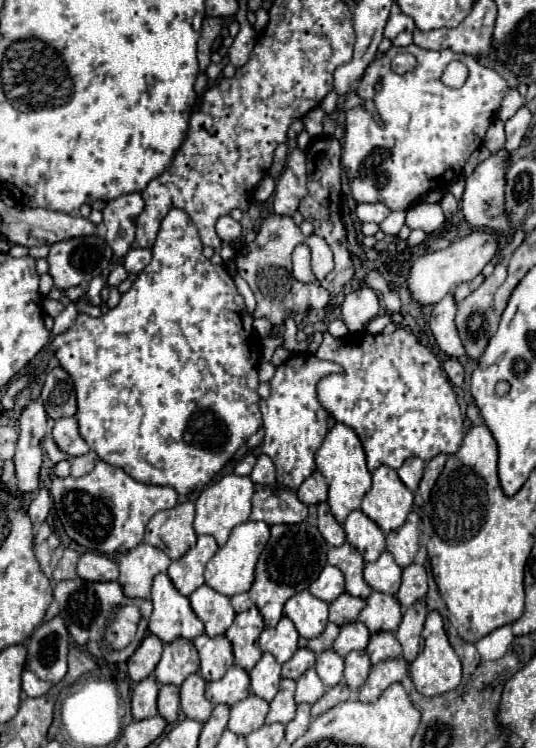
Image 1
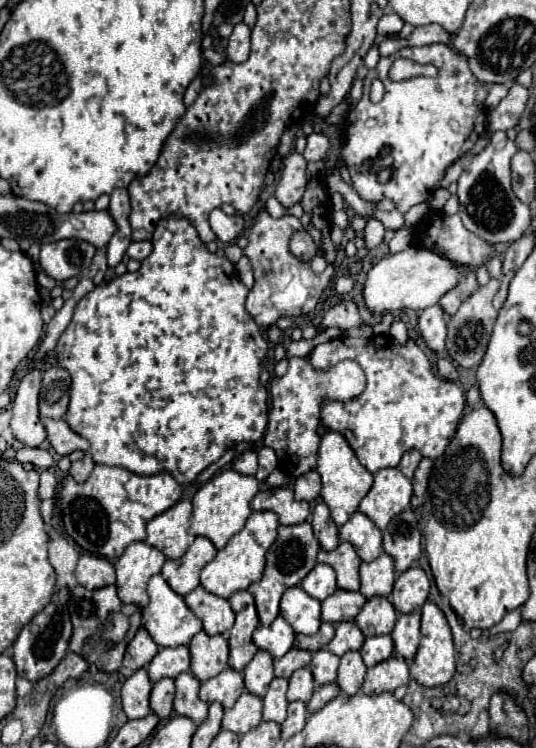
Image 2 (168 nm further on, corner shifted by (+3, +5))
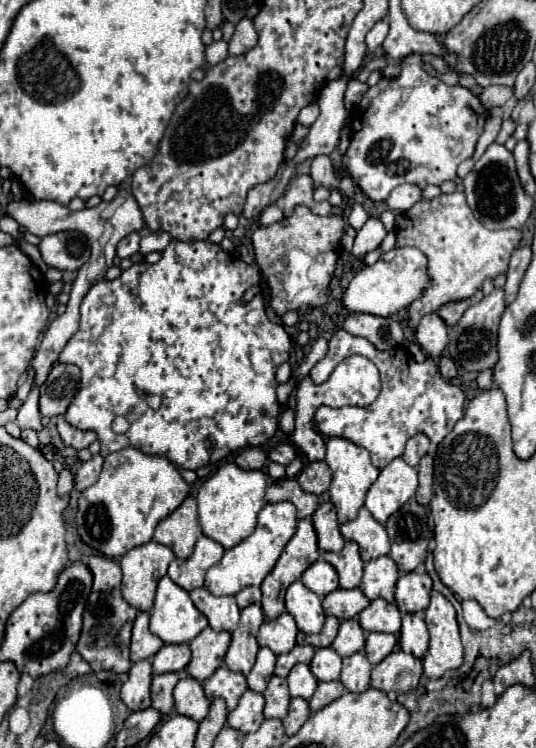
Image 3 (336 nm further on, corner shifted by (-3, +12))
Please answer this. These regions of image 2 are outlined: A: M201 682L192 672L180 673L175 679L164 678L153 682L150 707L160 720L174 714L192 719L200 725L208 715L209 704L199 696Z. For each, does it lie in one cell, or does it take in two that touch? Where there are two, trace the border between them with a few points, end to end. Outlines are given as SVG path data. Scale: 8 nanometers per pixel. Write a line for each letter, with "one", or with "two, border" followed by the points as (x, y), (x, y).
A: two, border (174, 679), (172, 701), (172, 711), (174, 713)

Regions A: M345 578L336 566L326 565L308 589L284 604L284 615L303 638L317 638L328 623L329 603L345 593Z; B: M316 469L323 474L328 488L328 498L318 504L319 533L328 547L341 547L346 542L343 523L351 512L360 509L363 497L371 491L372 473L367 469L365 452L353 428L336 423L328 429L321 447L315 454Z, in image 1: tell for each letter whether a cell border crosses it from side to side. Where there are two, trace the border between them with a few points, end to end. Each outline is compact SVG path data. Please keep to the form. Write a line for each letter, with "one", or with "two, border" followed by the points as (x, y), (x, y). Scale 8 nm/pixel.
A: two, border (308, 588), (316, 597), (328, 603)
B: two, border (327, 501), (330, 513), (341, 524)

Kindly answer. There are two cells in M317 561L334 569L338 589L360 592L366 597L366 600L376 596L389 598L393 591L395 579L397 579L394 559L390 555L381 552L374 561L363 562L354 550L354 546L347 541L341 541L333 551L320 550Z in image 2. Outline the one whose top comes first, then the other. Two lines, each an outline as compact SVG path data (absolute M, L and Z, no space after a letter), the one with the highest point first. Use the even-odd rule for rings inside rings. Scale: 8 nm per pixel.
M341 541L333 551L320 550L317 561L334 569L338 589L359 592L359 568L363 561L351 543Z
M381 552L374 561L360 564L359 592L366 597L366 600L376 596L389 598L395 579L397 579L397 572L394 567L394 559L386 552Z

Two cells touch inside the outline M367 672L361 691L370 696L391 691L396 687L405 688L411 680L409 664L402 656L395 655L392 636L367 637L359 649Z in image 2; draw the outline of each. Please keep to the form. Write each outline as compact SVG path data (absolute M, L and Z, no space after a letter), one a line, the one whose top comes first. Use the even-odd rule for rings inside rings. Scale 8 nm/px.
M392 636L367 637L359 652L367 668L377 665L395 654Z
M393 654L377 665L367 668L366 678L361 691L370 696L391 691L396 693L396 687L405 688L411 680L409 664L402 656Z

